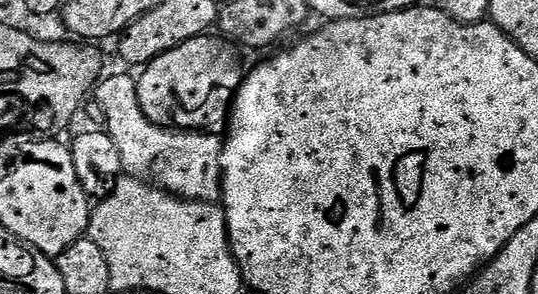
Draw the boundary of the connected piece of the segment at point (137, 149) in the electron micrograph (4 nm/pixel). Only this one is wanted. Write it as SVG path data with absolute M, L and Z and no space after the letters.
M114 74L103 77L96 87L96 104L104 108L104 130L120 148L125 173L151 174L161 189L196 202L214 202L222 192L223 139L206 132L183 132L156 125L140 108L135 75Z

